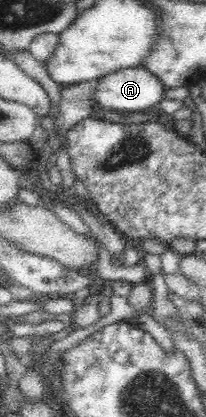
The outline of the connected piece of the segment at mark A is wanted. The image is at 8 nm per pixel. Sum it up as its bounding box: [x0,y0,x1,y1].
[96,65,167,111]

